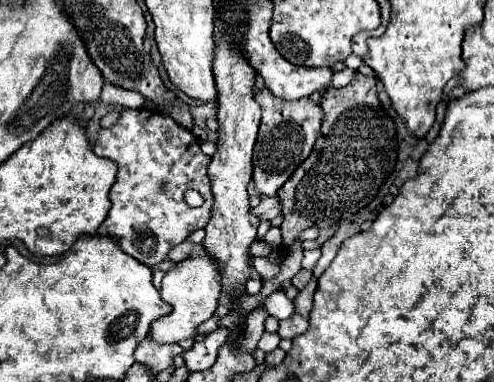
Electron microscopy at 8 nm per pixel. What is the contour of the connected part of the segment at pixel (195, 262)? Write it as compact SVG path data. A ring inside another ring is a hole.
M209 254L193 256L183 262L179 262L175 268L171 268L161 286L161 298L173 306L171 314L157 318L149 328L149 338L159 344L177 344L187 338L197 336L197 328L209 320L217 308L217 300L221 294L221 282L219 282L219 270Z

